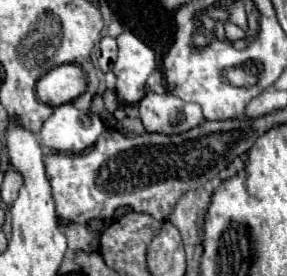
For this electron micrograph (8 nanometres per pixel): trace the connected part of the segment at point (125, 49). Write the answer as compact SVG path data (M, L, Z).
M130 30L118 36L118 60L112 66L116 74L116 96L122 104L136 104L144 98L148 76L156 70L156 54Z

